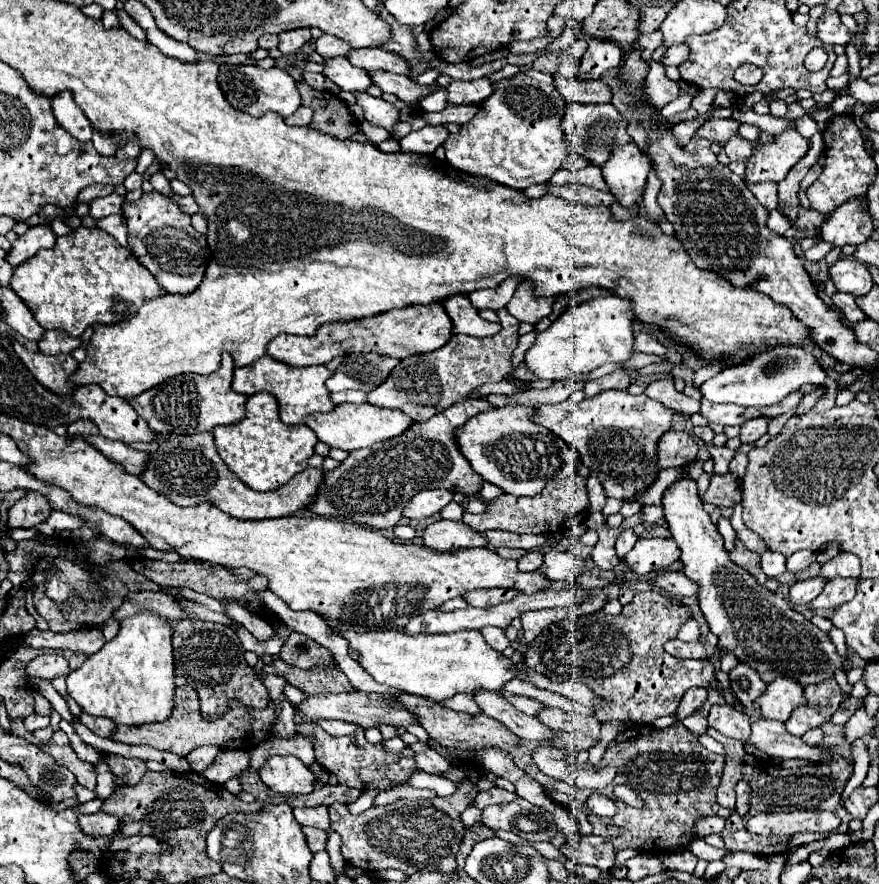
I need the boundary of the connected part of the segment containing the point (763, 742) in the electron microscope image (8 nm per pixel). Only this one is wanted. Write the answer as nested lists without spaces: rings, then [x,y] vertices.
[[[758,719],[752,723],[752,733],[746,745],[762,751],[764,755],[770,757],[782,757],[782,759],[810,759],[810,761],[820,761],[826,753],[824,747],[810,747],[806,745],[800,737],[792,737],[784,723],[780,721],[768,721],[768,719]]]

